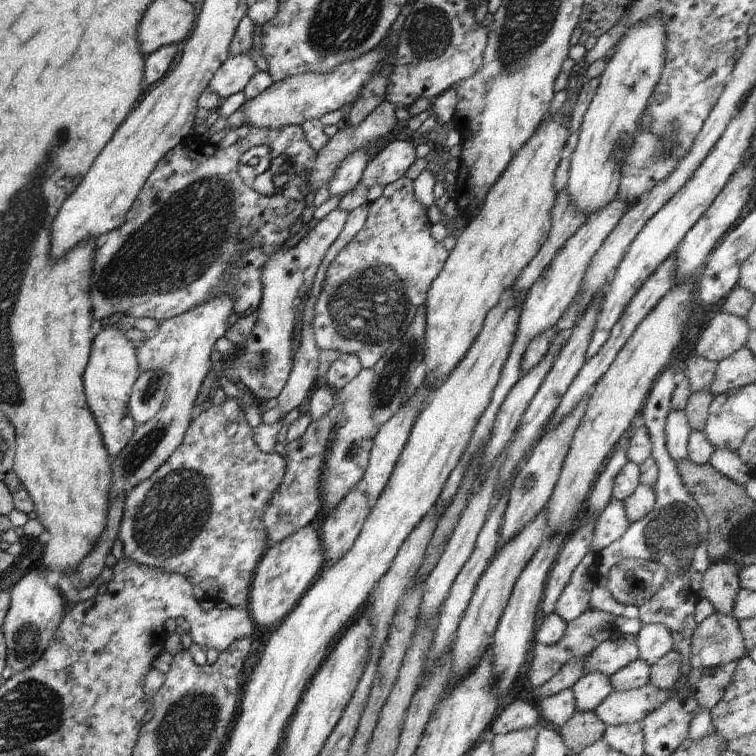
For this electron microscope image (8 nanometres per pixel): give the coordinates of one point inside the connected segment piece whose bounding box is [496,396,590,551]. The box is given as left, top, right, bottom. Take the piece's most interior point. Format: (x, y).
(535, 479)

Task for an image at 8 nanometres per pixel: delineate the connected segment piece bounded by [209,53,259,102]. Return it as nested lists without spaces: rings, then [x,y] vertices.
[[[249,53],[229,56],[210,80],[210,90],[216,92],[222,102],[228,96],[243,91],[258,71],[256,61]]]

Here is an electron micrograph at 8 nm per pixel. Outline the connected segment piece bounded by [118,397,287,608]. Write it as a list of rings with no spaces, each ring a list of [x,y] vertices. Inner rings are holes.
[[[222,398],[222,404],[214,405],[209,404],[202,411],[202,413],[191,420],[188,426],[188,430],[184,435],[182,444],[174,451],[174,454],[158,467],[158,470],[144,482],[140,482],[130,494],[125,498],[123,516],[121,519],[118,540],[121,541],[123,546],[124,556],[134,560],[134,564],[145,564],[152,568],[158,568],[166,574],[181,574],[188,579],[188,582],[193,586],[194,598],[196,602],[202,602],[203,600],[213,600],[220,606],[229,605],[240,608],[247,608],[249,590],[254,578],[254,572],[256,564],[265,550],[270,544],[270,538],[266,532],[266,526],[262,522],[262,516],[264,516],[264,510],[266,506],[270,504],[272,500],[272,494],[278,490],[278,486],[282,484],[282,478],[286,474],[286,462],[284,457],[275,452],[264,453],[260,451],[258,445],[252,439],[254,436],[254,430],[248,424],[246,416],[244,414],[244,406],[240,400],[234,400],[234,398]]]

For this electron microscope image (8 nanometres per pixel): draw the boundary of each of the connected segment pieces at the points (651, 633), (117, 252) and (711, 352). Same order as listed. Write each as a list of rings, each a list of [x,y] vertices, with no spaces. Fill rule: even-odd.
[[[660,623],[643,624],[642,630],[636,635],[636,642],[640,660],[650,666],[674,648],[670,630]]]
[[[296,125],[276,130],[251,128],[246,137],[238,139],[228,148],[217,147],[212,156],[194,152],[182,143],[176,145],[158,161],[146,179],[146,184],[126,214],[126,222],[106,233],[106,242],[96,247],[89,292],[93,320],[124,312],[136,318],[162,321],[188,312],[222,294],[230,294],[234,298],[232,314],[237,314],[239,318],[256,312],[262,298],[262,268],[276,250],[289,243],[290,228],[302,217],[309,192],[308,174],[316,155],[317,150],[308,144],[304,131]],[[262,145],[283,152],[291,170],[288,181],[281,189],[260,195],[244,183],[238,165],[244,152]]]
[[[718,313],[705,326],[695,345],[698,356],[720,362],[746,347],[751,331],[747,320],[728,313]]]

